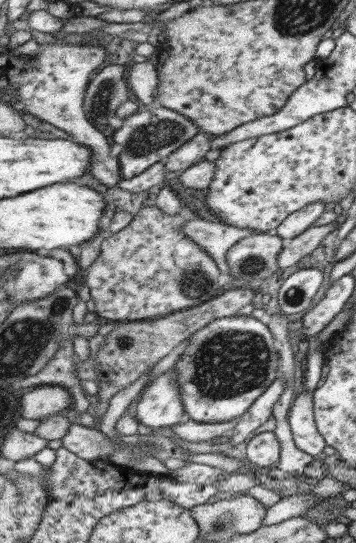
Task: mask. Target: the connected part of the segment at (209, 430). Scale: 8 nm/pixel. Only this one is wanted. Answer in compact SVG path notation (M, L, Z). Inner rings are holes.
M233 418L227 423L199 423L198 421L185 420L184 423L177 422L171 425L171 431L186 442L209 442L216 437L221 437L223 433L232 431L232 428L237 424L238 418Z

